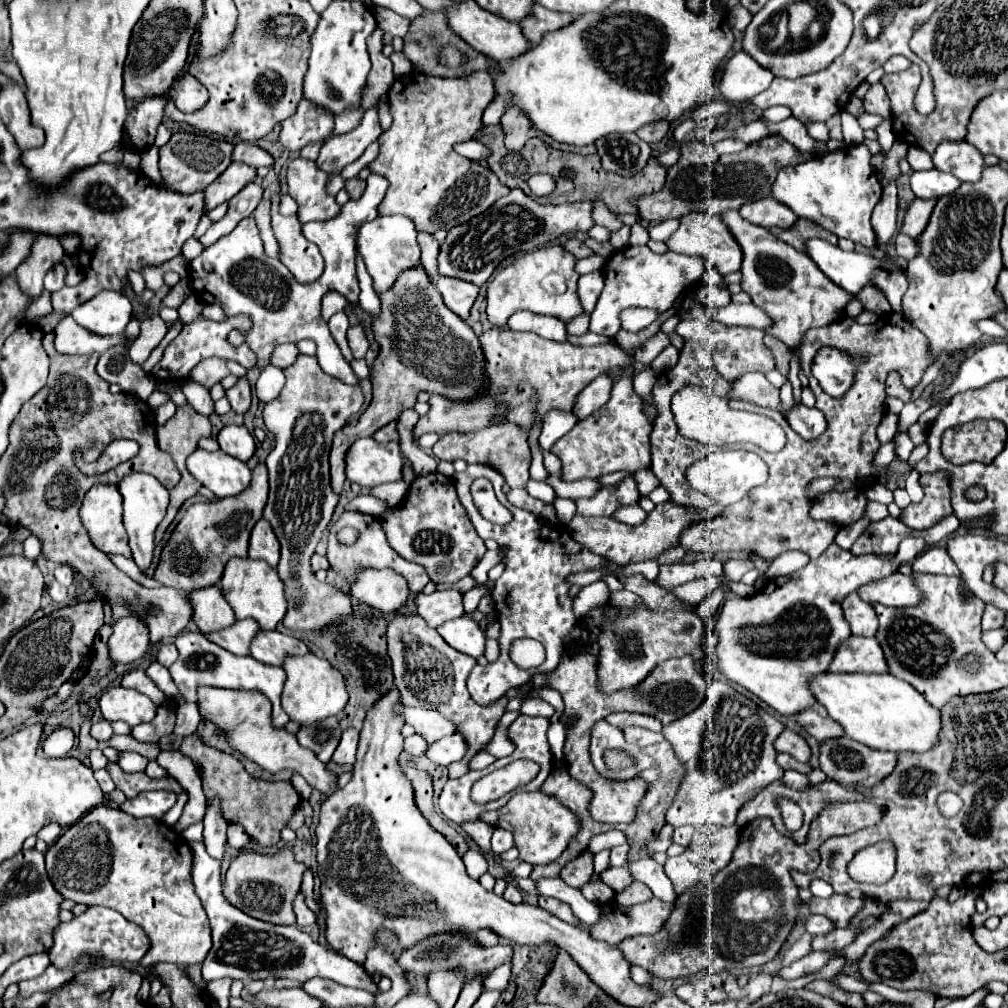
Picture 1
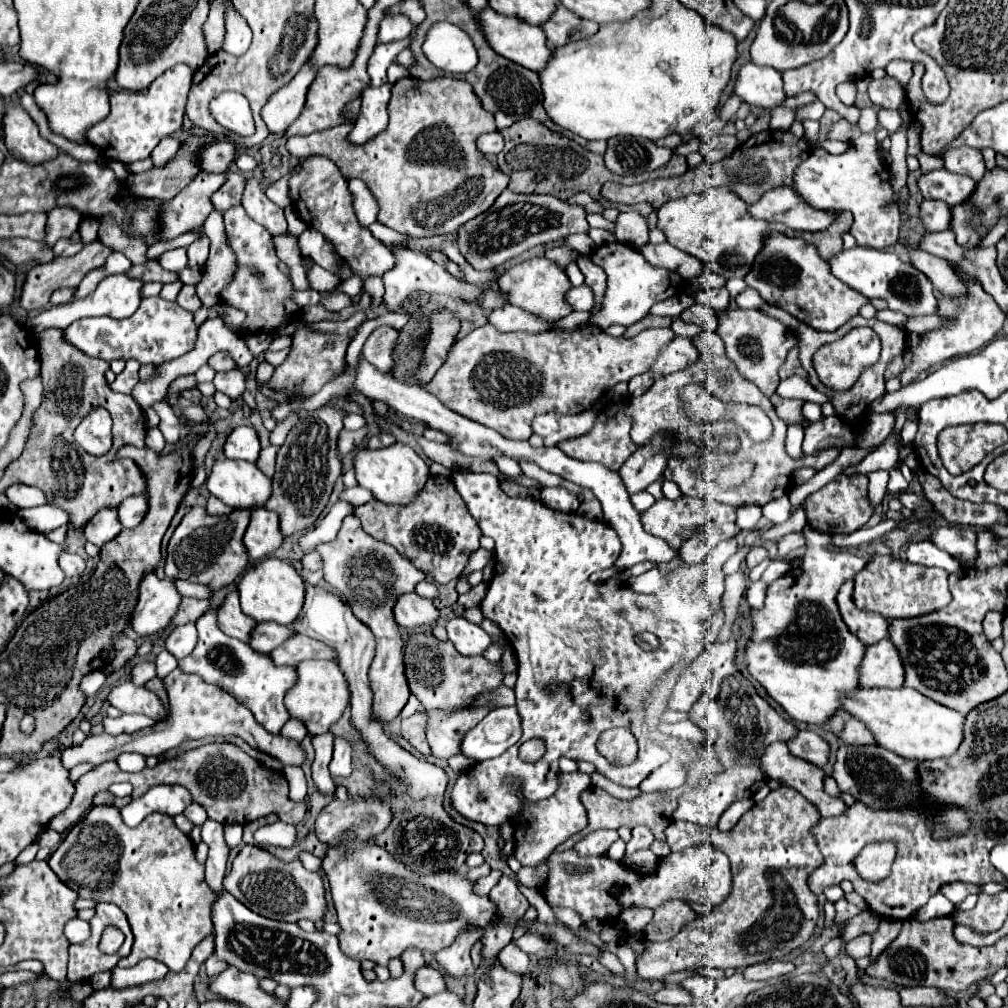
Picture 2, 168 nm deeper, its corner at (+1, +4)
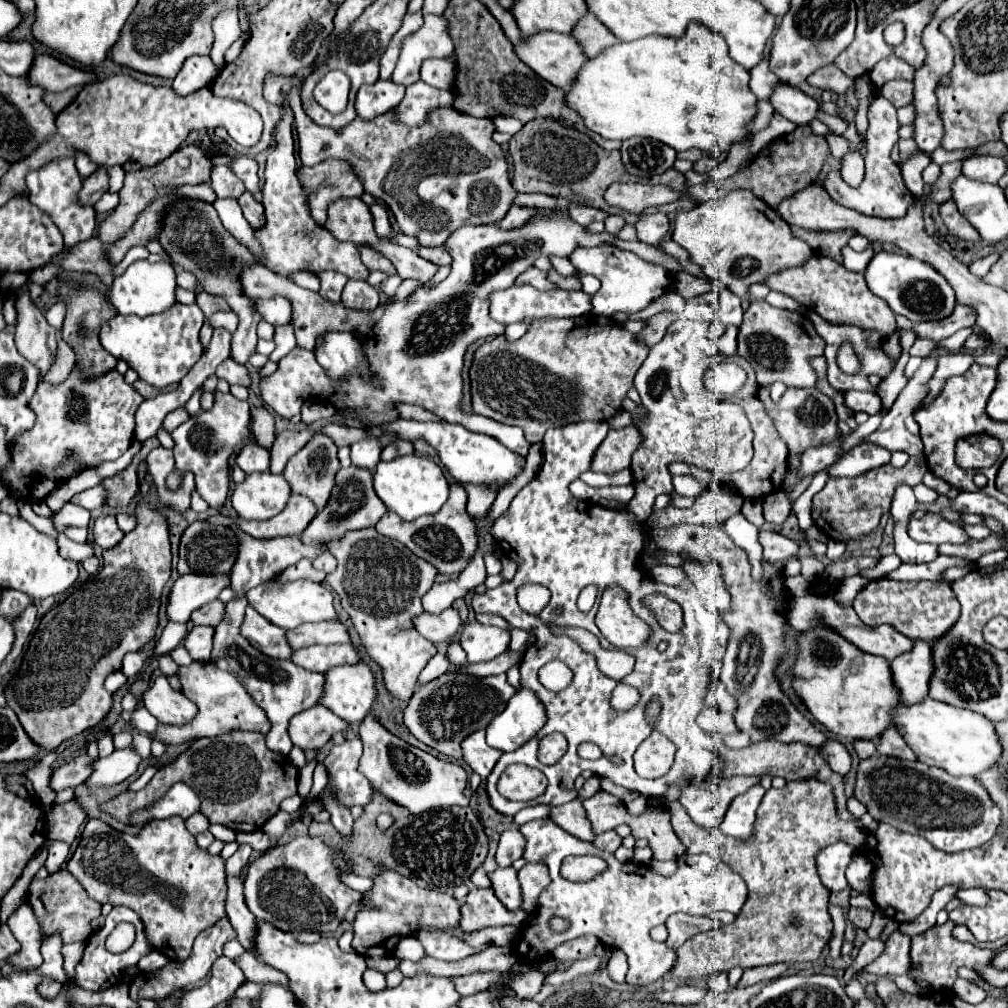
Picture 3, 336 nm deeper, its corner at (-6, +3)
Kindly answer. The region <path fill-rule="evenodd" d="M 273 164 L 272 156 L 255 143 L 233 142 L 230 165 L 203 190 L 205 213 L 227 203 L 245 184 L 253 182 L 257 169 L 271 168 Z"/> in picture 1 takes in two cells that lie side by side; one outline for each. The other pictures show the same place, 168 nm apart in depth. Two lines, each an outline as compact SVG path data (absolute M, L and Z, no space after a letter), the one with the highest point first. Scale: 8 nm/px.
M244 141L233 142L231 162L248 164L255 169L271 168L274 164L274 160L268 152L255 146L255 143L245 143Z
M231 162L228 168L214 182L203 190L205 213L212 211L219 204L227 203L245 184L253 182L257 169L244 163Z

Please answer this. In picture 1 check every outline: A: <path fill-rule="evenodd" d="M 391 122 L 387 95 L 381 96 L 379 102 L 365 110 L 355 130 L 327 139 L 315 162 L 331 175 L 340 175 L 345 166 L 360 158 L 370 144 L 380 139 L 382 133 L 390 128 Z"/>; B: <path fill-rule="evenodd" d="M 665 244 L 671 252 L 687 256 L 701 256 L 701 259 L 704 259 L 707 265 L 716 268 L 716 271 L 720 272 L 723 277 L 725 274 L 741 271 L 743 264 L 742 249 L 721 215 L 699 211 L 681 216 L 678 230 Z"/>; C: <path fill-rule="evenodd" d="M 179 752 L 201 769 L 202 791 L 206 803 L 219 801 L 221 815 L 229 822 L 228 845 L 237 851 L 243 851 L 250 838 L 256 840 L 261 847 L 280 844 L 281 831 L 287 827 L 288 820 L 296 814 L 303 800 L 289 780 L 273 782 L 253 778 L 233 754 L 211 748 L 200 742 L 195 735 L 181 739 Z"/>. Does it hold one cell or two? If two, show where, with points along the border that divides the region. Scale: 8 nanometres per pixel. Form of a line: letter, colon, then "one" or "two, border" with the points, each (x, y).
A: two, border (379, 101), (378, 117), (384, 130)
B: one
C: two, border (229, 825), (232, 822), (240, 824), (251, 837)

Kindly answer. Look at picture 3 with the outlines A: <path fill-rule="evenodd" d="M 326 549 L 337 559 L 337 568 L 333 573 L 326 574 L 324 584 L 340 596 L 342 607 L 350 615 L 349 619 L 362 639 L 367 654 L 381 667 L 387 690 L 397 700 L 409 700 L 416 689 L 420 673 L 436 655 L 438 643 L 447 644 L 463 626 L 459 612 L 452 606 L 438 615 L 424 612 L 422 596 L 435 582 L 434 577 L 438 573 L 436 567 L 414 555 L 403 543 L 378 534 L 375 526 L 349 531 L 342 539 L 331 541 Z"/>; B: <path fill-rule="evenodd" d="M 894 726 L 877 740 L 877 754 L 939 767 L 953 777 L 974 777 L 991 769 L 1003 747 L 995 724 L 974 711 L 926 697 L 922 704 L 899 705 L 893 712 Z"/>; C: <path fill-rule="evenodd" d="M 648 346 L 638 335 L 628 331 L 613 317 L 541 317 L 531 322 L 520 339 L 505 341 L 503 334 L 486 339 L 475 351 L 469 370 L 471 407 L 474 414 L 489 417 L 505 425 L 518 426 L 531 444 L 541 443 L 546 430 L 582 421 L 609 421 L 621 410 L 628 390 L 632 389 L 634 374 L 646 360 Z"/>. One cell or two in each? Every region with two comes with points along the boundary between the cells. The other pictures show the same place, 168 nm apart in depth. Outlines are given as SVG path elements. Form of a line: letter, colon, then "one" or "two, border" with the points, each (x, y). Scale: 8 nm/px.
A: two, border (424, 612), (412, 621), (413, 625), (423, 636), (436, 645)
B: two, border (894, 725), (912, 749), (917, 760)
C: one

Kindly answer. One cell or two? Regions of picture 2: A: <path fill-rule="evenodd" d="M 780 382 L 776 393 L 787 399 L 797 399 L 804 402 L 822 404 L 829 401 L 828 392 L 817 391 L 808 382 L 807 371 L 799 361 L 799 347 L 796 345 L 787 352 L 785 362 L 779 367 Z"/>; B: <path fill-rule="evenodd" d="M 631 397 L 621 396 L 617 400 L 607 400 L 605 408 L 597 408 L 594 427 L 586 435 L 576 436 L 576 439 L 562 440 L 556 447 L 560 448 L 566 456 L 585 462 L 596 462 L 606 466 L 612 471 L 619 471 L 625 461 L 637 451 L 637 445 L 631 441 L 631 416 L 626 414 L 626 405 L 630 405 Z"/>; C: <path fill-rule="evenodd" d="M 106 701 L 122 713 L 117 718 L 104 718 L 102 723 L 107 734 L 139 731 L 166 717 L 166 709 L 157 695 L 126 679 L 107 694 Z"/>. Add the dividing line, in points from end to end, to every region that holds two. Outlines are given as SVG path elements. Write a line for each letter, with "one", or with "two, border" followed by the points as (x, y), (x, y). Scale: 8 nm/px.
A: two, border (780, 380), (793, 374), (802, 375), (807, 380)
B: one
C: two, border (122, 714), (144, 714), (158, 720)

